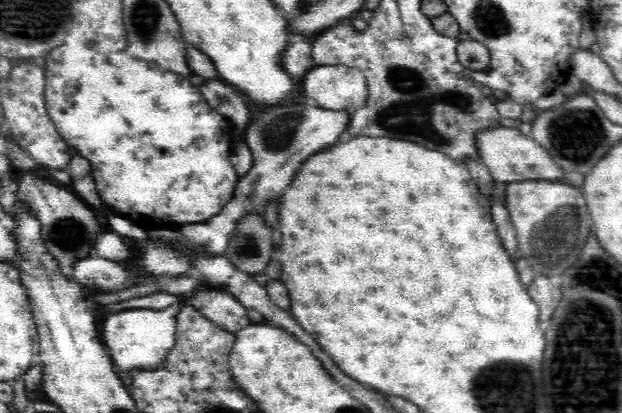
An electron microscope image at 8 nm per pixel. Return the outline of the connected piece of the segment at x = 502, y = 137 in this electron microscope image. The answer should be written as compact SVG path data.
M500 127L492 132L486 132L479 144L481 161L488 167L498 184L504 186L522 181L564 183L562 167L543 146L538 145L531 136L522 135L518 128Z

